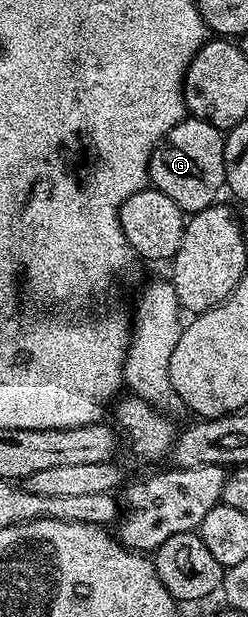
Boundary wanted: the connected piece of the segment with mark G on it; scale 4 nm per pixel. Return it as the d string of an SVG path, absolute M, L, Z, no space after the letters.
M188 116L178 121L165 140L151 156L149 181L154 188L159 189L177 207L181 207L184 214L199 213L216 204L219 192L224 192L227 176L225 175L225 155L223 143L225 137L220 129L205 123L201 119Z

